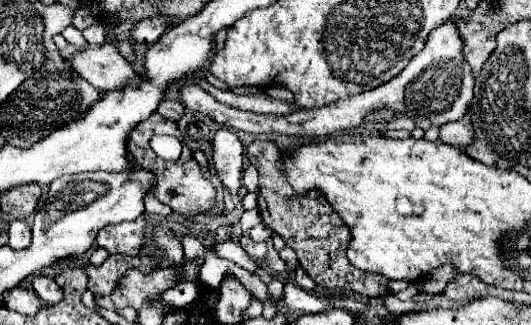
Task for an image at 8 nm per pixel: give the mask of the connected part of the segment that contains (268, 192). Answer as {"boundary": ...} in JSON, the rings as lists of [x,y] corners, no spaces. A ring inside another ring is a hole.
{"boundary":[[[256,140],[248,146],[246,158],[252,166],[258,168],[260,174],[260,192],[258,192],[258,210],[262,216],[262,222],[280,234],[290,246],[300,266],[306,270],[306,274],[322,288],[344,288],[350,292],[356,292],[360,296],[380,296],[384,292],[384,284],[380,290],[378,276],[370,272],[362,272],[354,268],[346,258],[346,248],[350,244],[350,228],[334,214],[332,206],[320,196],[320,192],[308,192],[306,196],[296,196],[290,188],[290,184],[284,180],[282,172],[276,170],[276,158],[280,158],[280,148],[272,142]]]}

